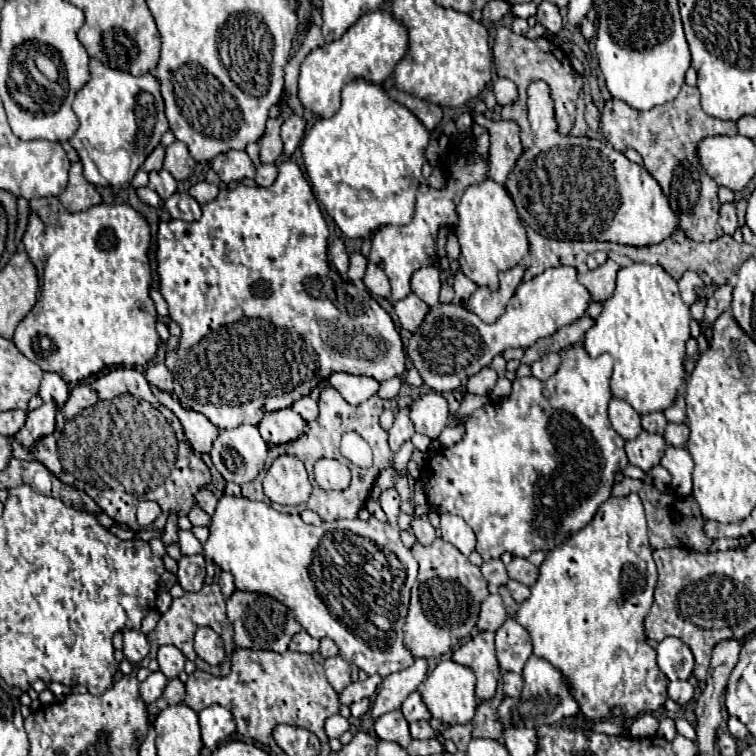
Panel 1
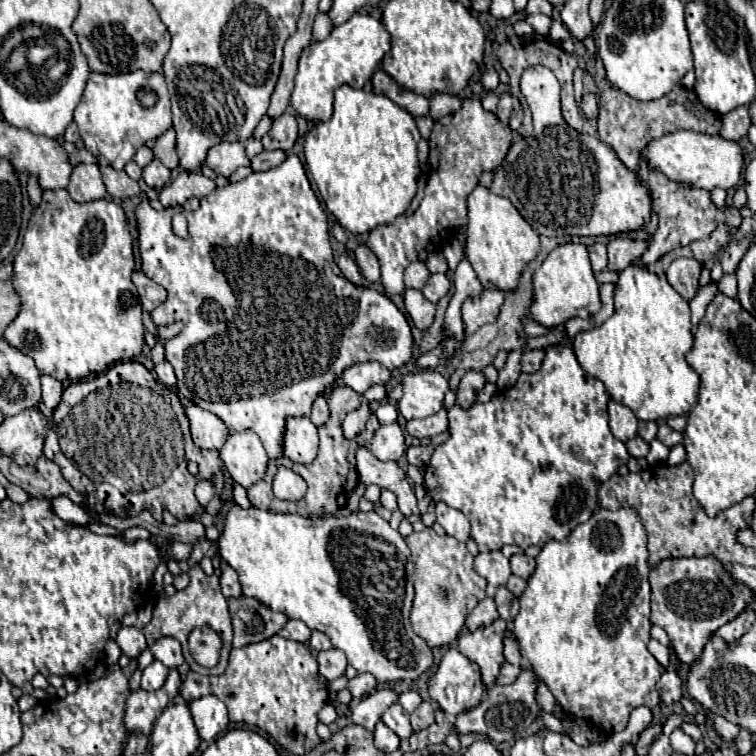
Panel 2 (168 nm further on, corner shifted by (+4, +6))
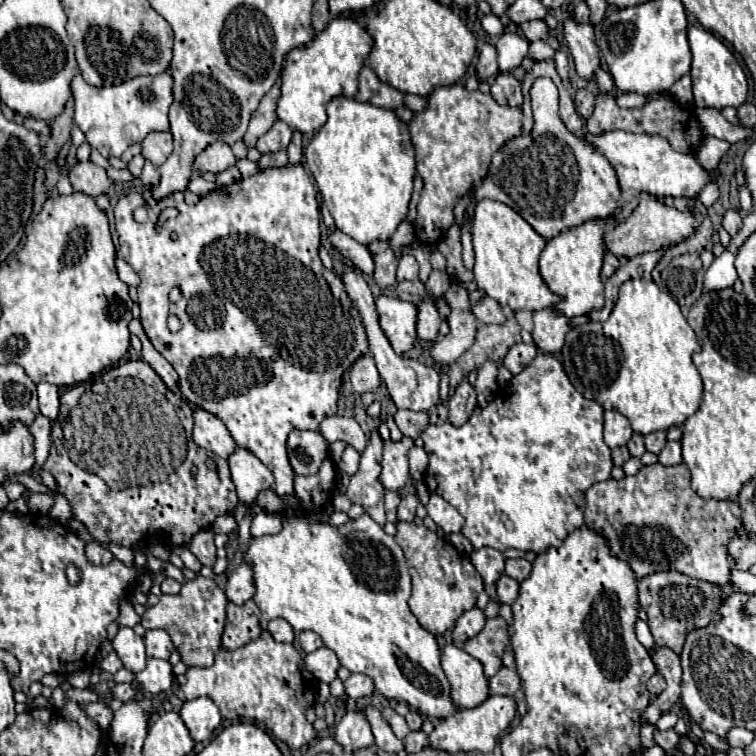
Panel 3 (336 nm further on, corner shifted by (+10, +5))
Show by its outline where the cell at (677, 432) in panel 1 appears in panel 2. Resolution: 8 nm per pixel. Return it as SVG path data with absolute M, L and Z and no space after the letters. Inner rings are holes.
M660 422L660 428L658 428L658 436L656 436L660 442L664 442L668 448L676 446L682 442L682 432L678 430L672 430L666 422Z

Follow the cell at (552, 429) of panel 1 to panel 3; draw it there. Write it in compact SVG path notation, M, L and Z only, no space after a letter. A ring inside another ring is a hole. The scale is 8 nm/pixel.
M538 353L534 357L534 361L524 367L522 373L514 375L510 385L504 389L504 399L496 397L494 401L490 401L486 407L476 407L472 417L462 425L462 427L454 427L452 423L444 423L440 427L436 425L428 425L422 431L422 441L424 441L424 449L430 457L430 465L426 471L426 485L432 493L442 495L446 501L450 501L460 515L466 519L462 533L470 539L470 543L474 545L474 549L482 549L482 547L492 547L498 551L504 551L508 547L514 549L522 549L522 551L534 551L534 553L546 553L550 547L560 547L562 541L576 529L580 529L584 525L584 493L590 485L598 483L598 481L606 481L610 479L610 469L612 469L612 457L610 457L610 447L606 447L604 439L602 439L602 407L594 401L582 399L582 395L578 395L578 391L574 391L572 383L568 381L562 363L558 359L554 359L548 353Z

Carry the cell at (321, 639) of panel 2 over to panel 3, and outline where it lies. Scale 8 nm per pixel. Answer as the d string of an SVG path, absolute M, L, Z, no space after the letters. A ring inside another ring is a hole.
M302 631L302 633L298 635L298 639L300 639L300 645L302 645L302 649L304 649L306 653L312 653L312 651L316 651L318 647L322 647L322 639L320 639L314 631Z

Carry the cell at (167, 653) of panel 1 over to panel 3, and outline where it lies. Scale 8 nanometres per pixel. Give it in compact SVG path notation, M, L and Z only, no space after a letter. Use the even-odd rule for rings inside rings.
M150 629L144 635L146 643L146 655L148 657L158 657L158 659L170 659L174 645L170 635L164 629Z

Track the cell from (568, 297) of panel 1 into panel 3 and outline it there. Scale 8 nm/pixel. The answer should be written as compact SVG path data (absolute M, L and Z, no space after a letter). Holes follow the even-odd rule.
M614 217L606 219L590 219L584 221L578 227L566 229L554 239L546 243L546 249L540 255L540 273L548 287L562 295L562 303L556 305L558 311L566 313L566 317L576 317L590 313L594 309L604 307L604 283L602 283L602 261L606 243L604 243L604 233L610 225L614 225Z

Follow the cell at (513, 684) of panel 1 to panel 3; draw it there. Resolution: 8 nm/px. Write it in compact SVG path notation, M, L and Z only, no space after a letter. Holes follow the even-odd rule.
M502 667L494 677L490 677L490 693L492 695L508 695L514 697L514 693L520 689L520 679L514 669Z

